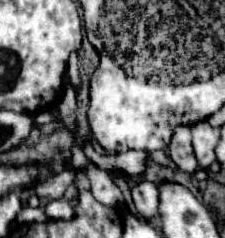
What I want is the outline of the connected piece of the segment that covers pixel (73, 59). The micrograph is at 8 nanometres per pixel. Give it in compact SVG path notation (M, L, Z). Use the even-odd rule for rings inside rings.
M72 51L72 55L70 55L70 59L68 59L68 77L70 77L70 83L74 85L74 87L78 87L78 53L76 51Z

